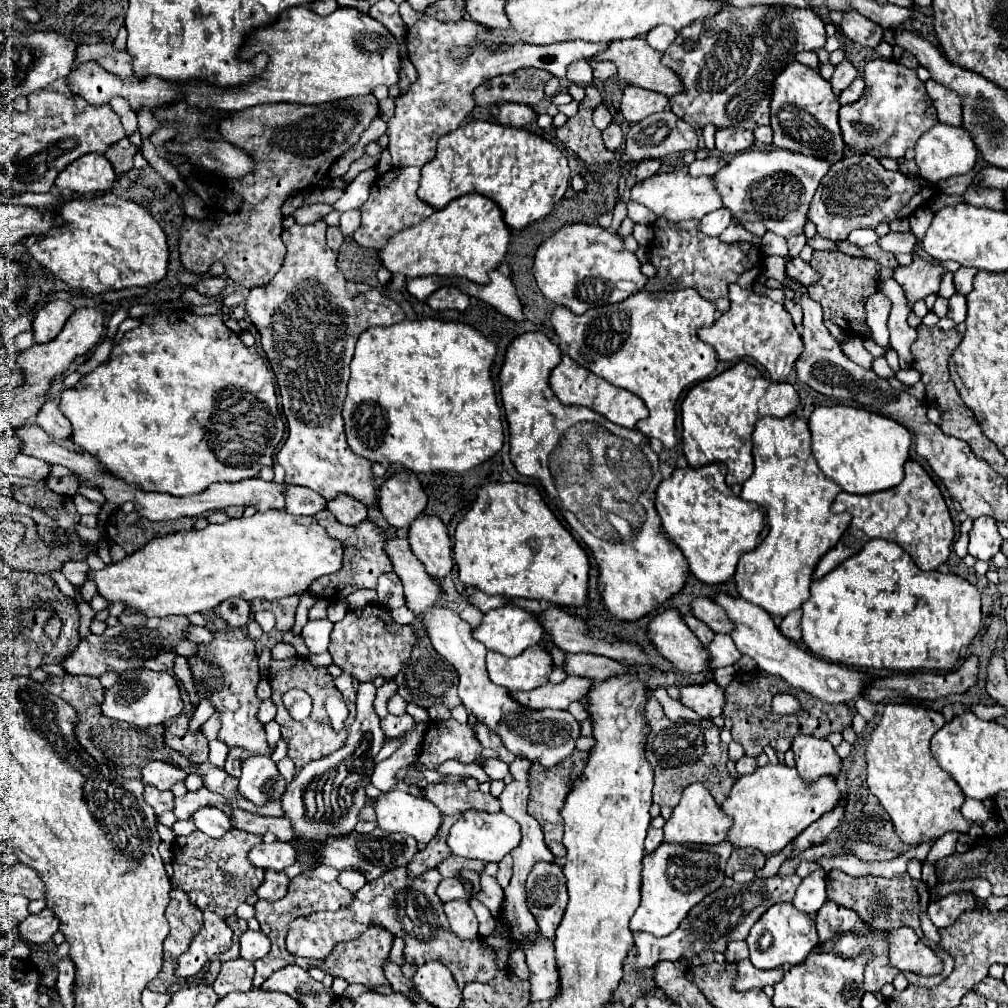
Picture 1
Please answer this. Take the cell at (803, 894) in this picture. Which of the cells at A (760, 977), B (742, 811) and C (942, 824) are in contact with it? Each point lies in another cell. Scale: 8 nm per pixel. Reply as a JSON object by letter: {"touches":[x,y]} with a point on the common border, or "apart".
{"A":"apart","B":"apart","C":"apart"}

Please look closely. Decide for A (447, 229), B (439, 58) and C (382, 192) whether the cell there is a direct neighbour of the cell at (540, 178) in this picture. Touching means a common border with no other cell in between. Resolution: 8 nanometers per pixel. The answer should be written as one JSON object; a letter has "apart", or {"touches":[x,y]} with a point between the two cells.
{"A":{"touches":[485,197]},"B":{"touches":[436,145]},"C":{"touches":[419,196]}}

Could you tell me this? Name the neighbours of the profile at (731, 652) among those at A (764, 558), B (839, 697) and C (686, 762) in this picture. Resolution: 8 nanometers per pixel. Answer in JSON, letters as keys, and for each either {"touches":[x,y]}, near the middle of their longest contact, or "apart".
{"A":"apart","B":{"touches":[735,645]},"C":"apart"}

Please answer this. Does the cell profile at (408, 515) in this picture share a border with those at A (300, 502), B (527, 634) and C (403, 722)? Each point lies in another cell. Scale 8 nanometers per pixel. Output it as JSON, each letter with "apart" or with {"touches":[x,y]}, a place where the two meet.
{"A":"apart","B":"apart","C":"apart"}

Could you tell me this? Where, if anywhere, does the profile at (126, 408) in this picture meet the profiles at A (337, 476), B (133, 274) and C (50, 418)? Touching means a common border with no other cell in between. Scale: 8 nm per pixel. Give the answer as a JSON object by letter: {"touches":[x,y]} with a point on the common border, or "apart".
{"A":{"touches":[272,374]},"B":"apart","C":{"touches":[65,417]}}

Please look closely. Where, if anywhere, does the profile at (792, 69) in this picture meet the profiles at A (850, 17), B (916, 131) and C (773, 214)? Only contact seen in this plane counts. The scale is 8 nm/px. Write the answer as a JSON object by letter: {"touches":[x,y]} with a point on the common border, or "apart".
{"A":"apart","B":{"touches":[840,129]},"C":{"touches":[809,154]}}

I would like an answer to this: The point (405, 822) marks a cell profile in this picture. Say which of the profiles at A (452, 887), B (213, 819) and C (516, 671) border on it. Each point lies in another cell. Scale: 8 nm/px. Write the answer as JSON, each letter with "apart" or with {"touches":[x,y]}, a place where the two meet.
{"A":"apart","B":"apart","C":"apart"}

